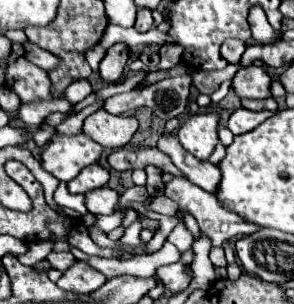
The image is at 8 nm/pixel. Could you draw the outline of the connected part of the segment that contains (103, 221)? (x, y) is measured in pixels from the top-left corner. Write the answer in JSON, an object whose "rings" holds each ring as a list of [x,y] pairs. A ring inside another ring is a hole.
{"rings":[[[117,205],[117,207],[115,207],[115,211],[113,211],[111,215],[96,215],[94,226],[106,233],[109,233],[122,223],[123,217],[125,217],[125,213],[123,213],[123,211],[121,211],[121,207]]]}

